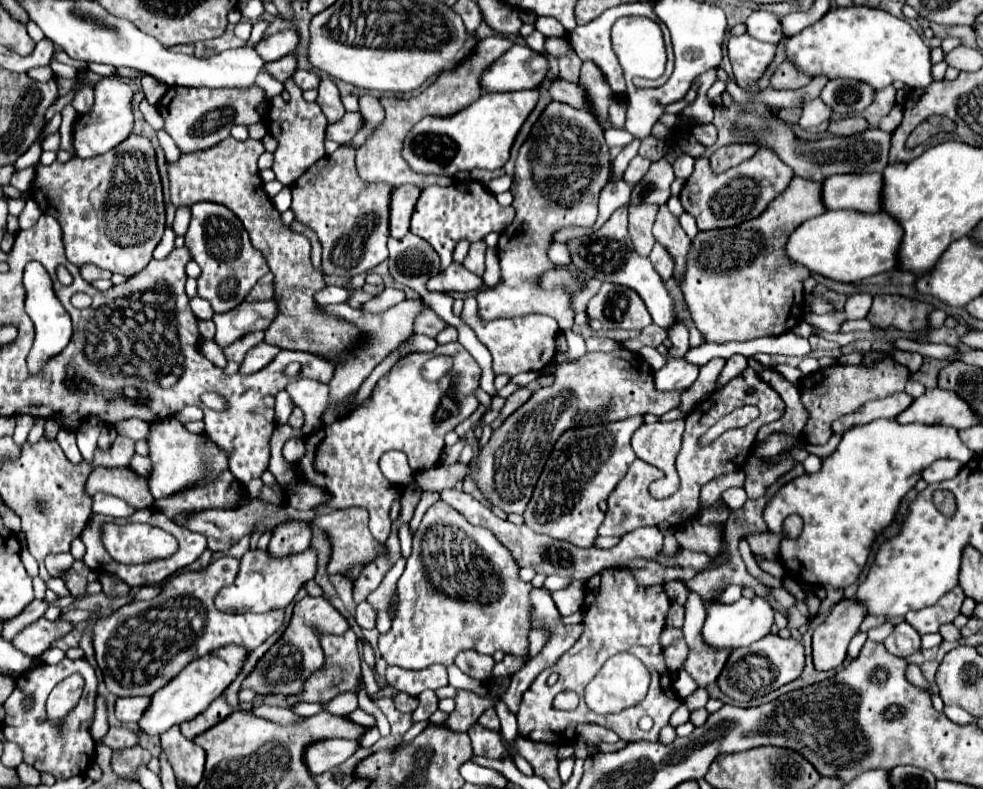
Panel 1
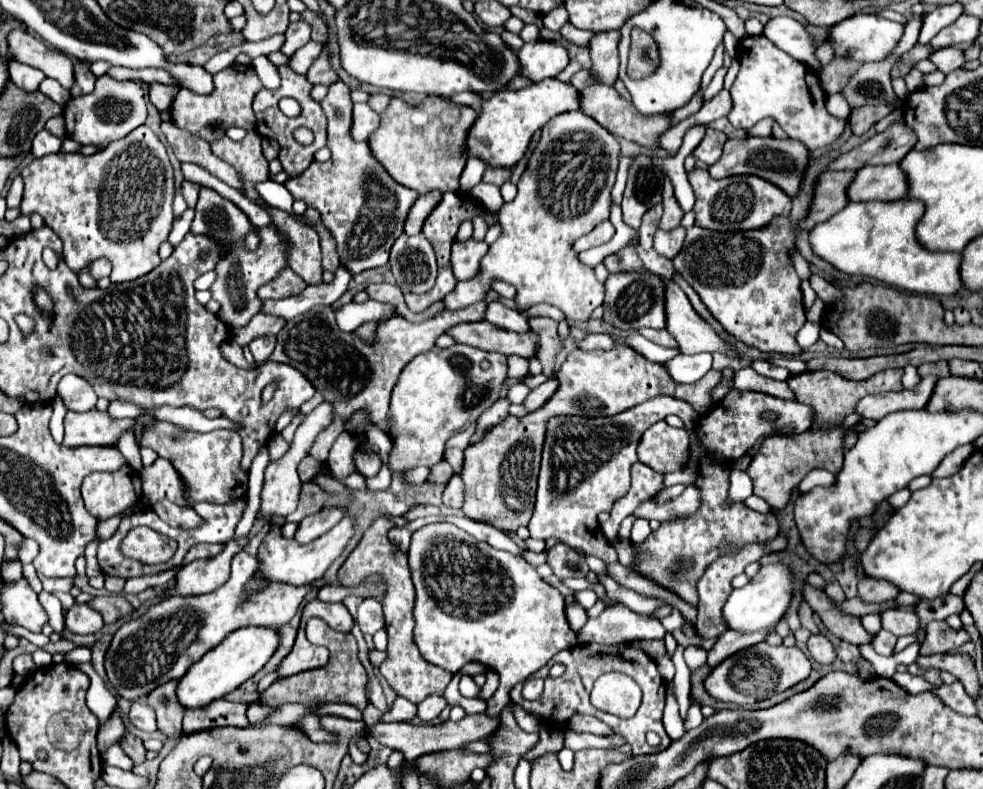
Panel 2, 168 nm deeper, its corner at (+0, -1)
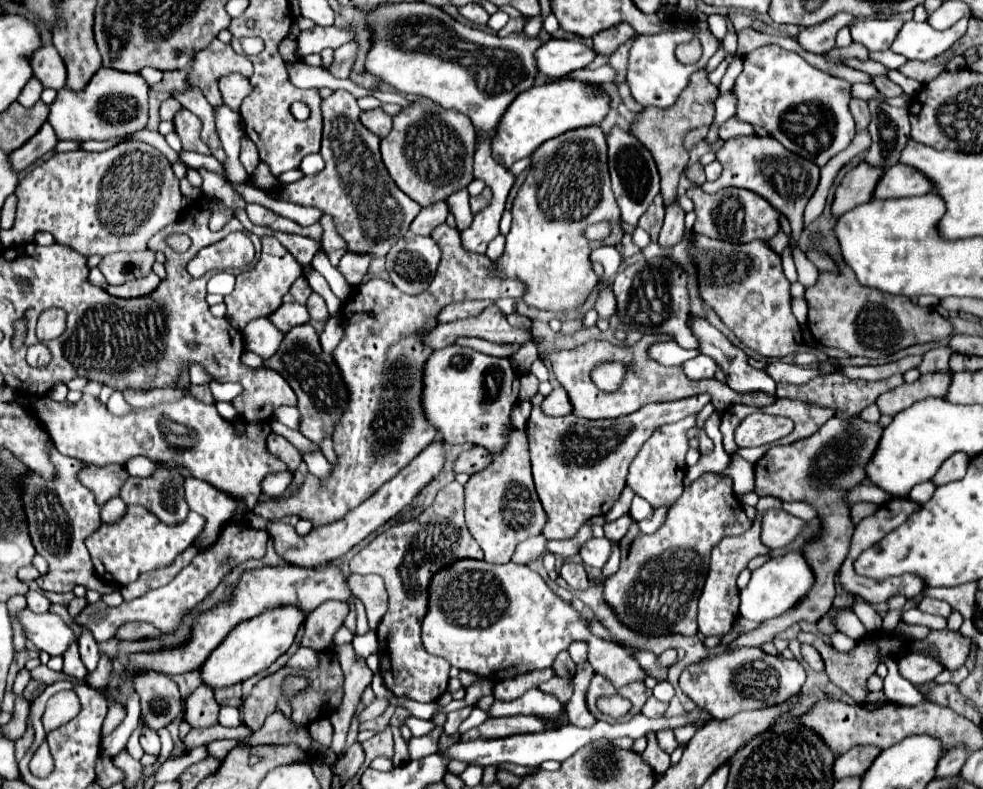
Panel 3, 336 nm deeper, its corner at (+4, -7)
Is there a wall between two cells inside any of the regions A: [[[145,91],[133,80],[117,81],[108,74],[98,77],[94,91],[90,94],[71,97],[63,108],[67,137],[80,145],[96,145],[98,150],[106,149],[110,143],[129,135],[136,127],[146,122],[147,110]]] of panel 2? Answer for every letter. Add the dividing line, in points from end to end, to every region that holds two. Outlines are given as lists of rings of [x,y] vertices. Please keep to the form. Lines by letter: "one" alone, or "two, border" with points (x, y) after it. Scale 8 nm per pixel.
A: one

